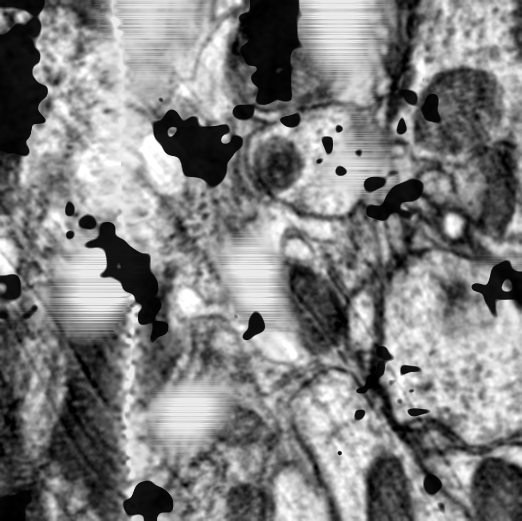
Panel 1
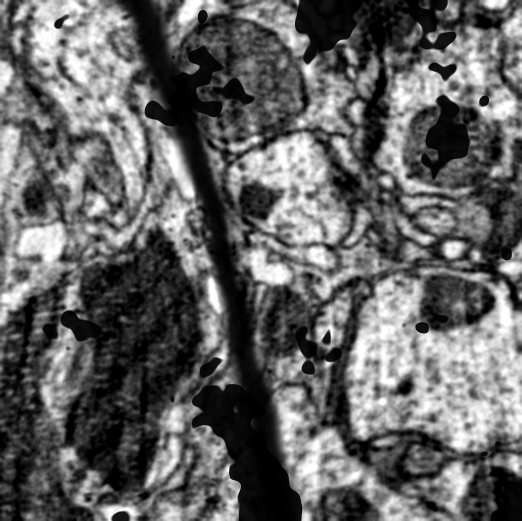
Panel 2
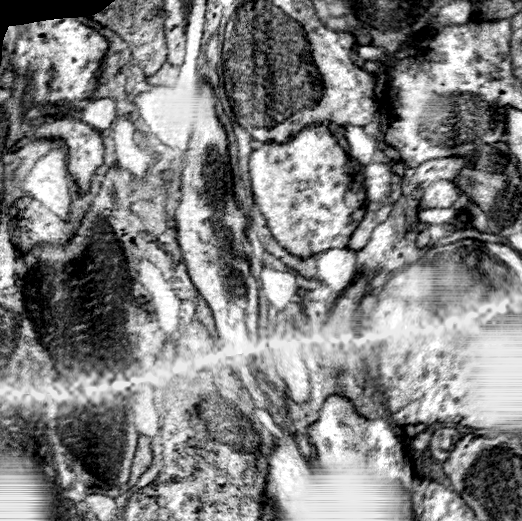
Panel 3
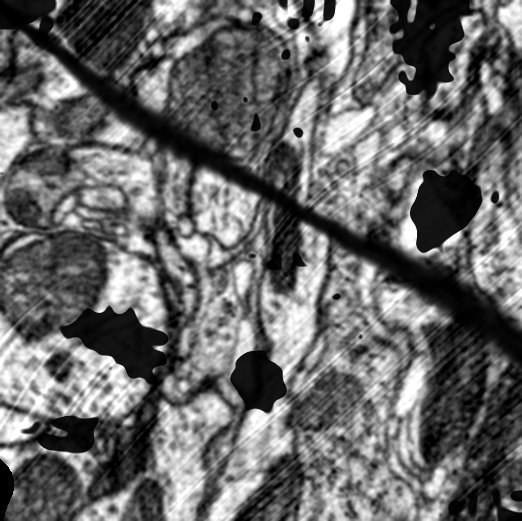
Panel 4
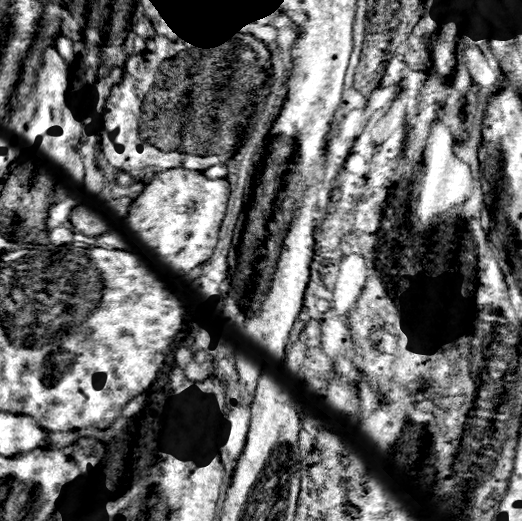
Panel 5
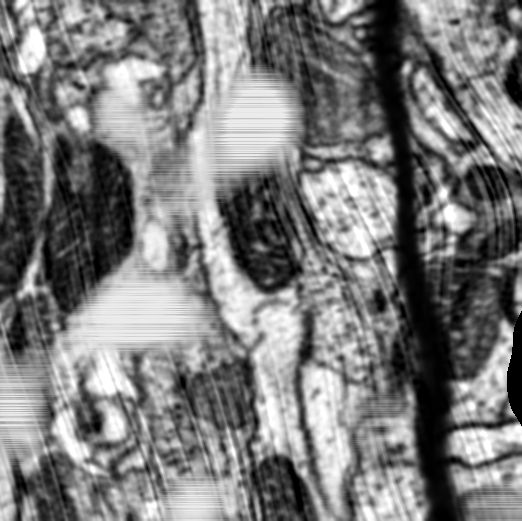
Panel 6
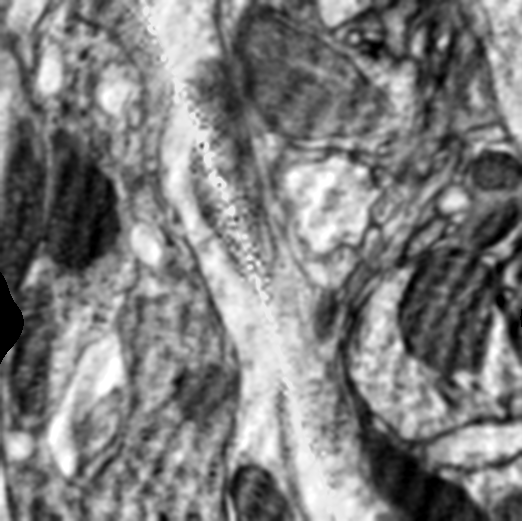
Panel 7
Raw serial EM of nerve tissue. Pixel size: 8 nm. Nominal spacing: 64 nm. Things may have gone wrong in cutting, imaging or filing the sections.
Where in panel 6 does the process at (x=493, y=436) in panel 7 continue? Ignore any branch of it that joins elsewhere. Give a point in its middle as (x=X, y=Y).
(x=477, y=446)

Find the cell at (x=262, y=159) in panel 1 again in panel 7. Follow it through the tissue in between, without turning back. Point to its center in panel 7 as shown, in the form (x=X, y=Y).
(x=336, y=201)

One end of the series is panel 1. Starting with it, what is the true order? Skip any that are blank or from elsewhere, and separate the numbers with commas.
1, 2, 3, 4, 5, 6, 7

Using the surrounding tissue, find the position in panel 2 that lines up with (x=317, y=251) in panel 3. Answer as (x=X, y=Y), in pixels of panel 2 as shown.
(x=310, y=245)

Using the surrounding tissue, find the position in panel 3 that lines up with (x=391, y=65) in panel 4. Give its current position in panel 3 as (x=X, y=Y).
(x=131, y=51)

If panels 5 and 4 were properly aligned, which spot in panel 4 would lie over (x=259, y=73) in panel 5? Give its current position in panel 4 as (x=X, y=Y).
(x=273, y=70)

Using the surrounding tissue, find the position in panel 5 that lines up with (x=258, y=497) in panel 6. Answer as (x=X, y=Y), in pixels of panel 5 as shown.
(x=295, y=481)

